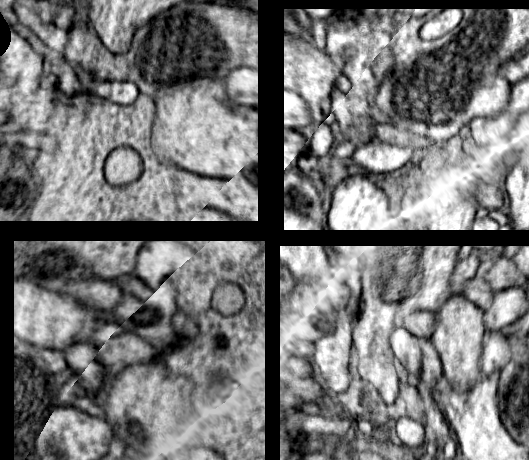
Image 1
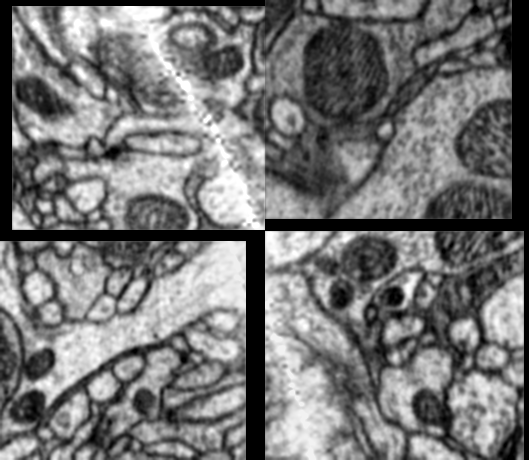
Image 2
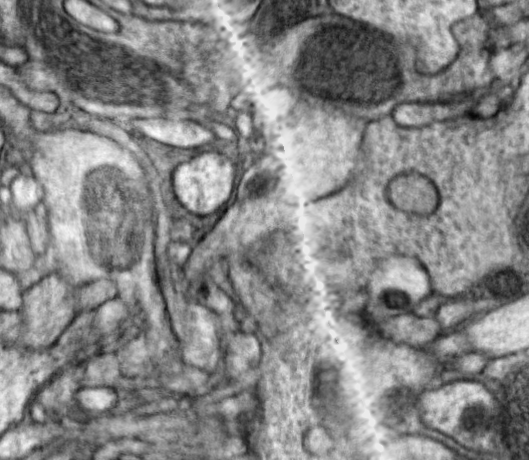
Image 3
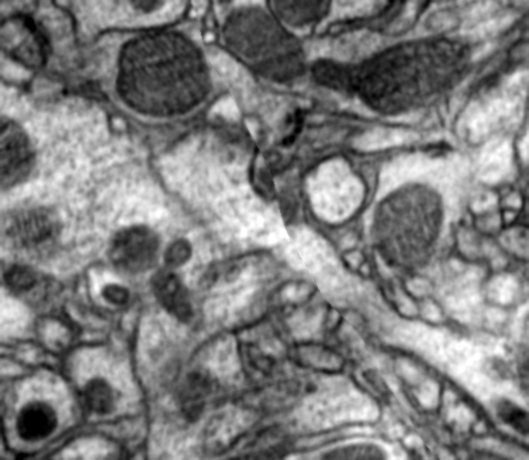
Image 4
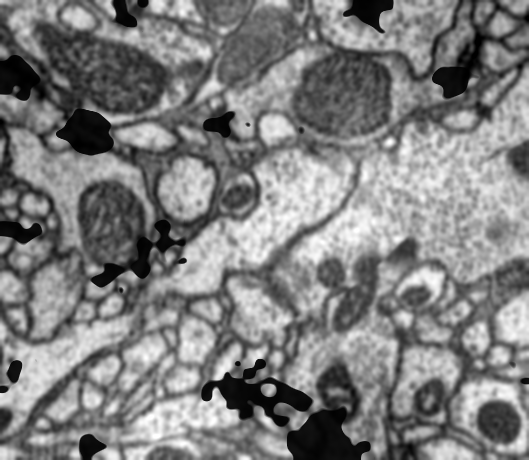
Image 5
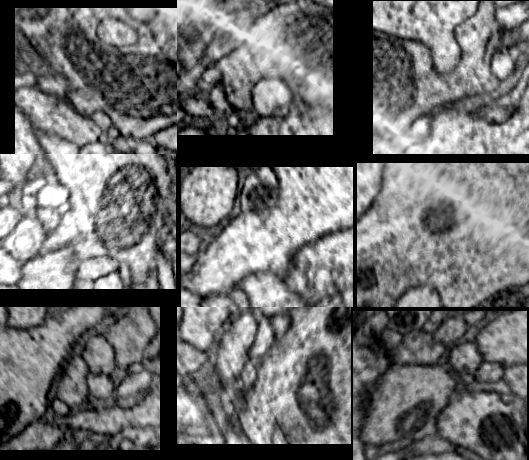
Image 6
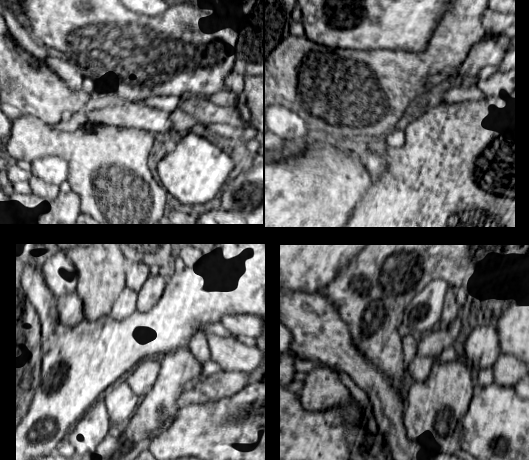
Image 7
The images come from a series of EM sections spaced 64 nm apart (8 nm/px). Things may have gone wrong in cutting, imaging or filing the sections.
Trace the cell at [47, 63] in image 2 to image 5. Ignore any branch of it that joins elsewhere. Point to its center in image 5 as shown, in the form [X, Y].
[13, 103]

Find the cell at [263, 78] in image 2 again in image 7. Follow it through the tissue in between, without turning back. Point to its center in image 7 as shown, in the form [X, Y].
[236, 82]

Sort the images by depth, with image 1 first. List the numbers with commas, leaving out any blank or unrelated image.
1, 3, 6, 5, 4, 7, 2

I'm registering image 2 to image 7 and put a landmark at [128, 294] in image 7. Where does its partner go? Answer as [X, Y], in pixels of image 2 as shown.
[103, 301]

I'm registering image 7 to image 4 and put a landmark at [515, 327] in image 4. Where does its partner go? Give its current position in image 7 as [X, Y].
[42, 324]

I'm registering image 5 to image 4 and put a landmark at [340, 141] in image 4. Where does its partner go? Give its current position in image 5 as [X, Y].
[181, 139]

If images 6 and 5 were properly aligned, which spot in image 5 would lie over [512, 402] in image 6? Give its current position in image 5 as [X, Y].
[512, 391]

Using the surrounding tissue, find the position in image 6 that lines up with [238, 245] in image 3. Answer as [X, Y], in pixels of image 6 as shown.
[249, 254]

